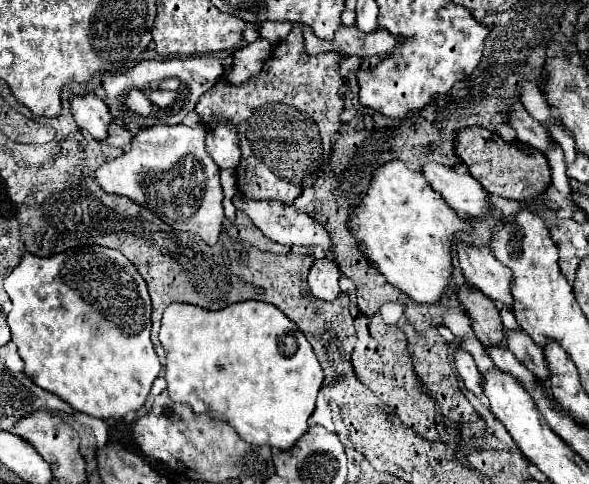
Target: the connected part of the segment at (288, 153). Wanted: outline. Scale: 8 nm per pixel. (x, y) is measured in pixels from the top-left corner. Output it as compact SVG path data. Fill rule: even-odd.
M295 23L293 31L273 47L271 57L257 77L239 87L219 81L197 101L195 111L201 115L205 129L217 125L217 113L223 113L223 117L239 127L241 163L235 173L243 197L293 205L305 187L313 187L315 177L311 175L311 157L329 157L333 137L343 125L339 117L345 109L345 101L339 95L339 89L345 83L339 75L341 59L343 55L335 51L309 55L305 51L301 25ZM217 101L231 103L221 103L219 111Z

